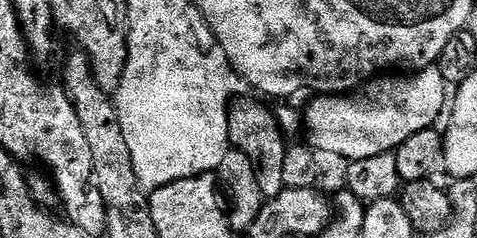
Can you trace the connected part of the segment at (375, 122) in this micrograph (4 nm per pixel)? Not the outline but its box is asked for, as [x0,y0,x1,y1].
[303,66,446,162]

